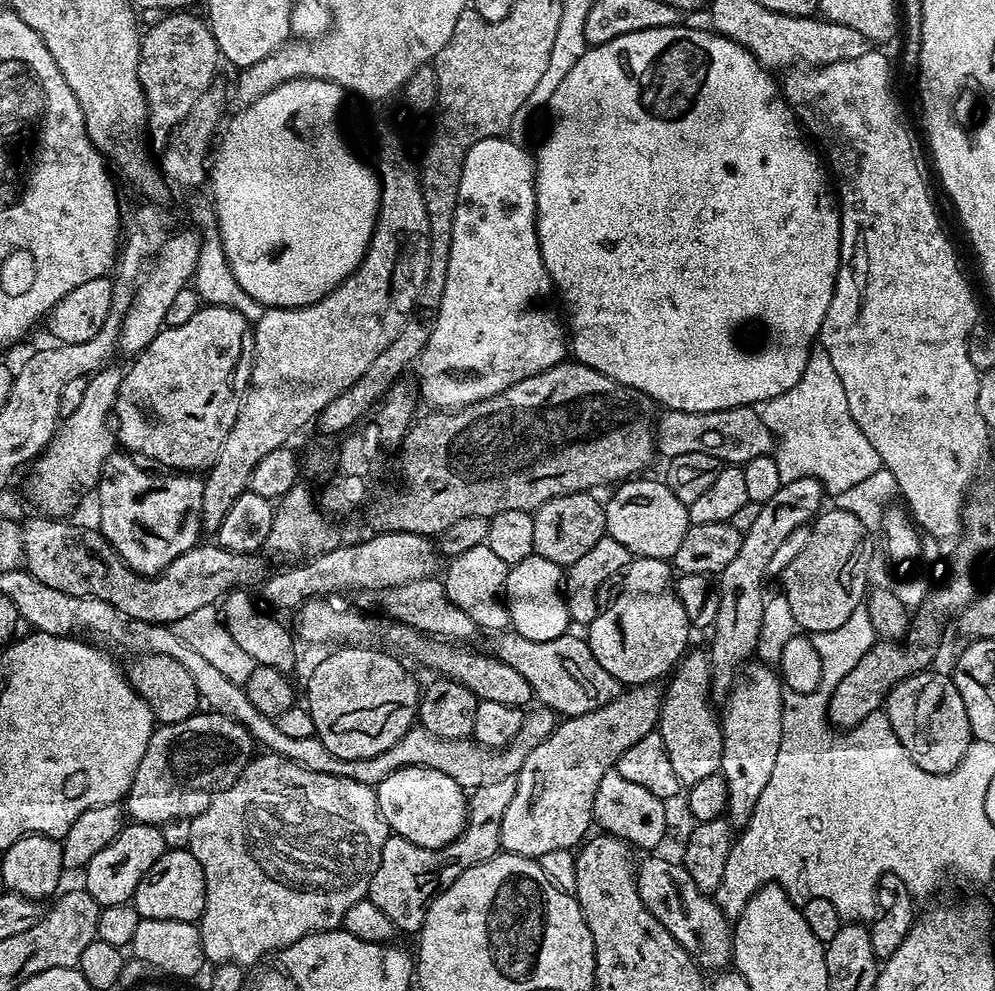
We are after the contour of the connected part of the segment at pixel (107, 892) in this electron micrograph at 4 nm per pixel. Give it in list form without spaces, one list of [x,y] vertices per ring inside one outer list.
[[[125,823],[122,831],[109,844],[102,846],[102,850],[98,850],[98,854],[94,854],[94,858],[90,858],[90,862],[83,868],[82,887],[101,908],[129,903],[138,890],[138,882],[146,878],[150,866],[162,858],[165,850],[164,833],[157,825]]]

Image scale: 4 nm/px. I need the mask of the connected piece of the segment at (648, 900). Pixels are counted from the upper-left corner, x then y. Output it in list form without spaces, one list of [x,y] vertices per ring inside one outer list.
[[[652,854],[649,860],[644,860],[640,864],[640,872],[635,873],[636,893],[640,895],[640,900],[644,903],[646,910],[662,927],[667,928],[668,932],[674,939],[683,946],[687,952],[694,957],[701,969],[716,968],[712,970],[724,970],[732,964],[732,930],[733,925],[730,923],[729,917],[724,915],[711,895],[707,892],[700,892],[694,882],[690,878],[683,866],[671,864],[668,860],[656,856],[660,854]]]

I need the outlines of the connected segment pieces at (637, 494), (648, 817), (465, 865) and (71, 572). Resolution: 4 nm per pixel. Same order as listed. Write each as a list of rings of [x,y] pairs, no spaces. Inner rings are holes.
[[[629,478],[615,489],[616,492],[604,504],[607,535],[620,542],[633,556],[671,561],[682,543],[688,528],[688,505],[668,489],[667,483],[660,480]]]
[[[613,770],[606,774],[606,778],[602,778],[602,782],[598,782],[598,794],[594,794],[592,819],[601,833],[616,836],[633,849],[656,850],[663,842],[664,831],[668,828],[668,812],[664,808],[667,808],[665,801],[625,780]]]
[[[515,776],[490,782],[490,786],[471,789],[468,822],[452,844],[441,848],[423,848],[414,846],[414,842],[401,836],[389,835],[386,846],[382,846],[378,870],[374,870],[374,878],[370,878],[367,899],[372,900],[374,906],[378,906],[378,910],[382,910],[382,914],[386,914],[386,918],[390,918],[401,933],[419,933],[424,912],[436,893],[453,884],[462,873],[470,870],[470,866],[478,866],[478,862],[486,862],[501,851],[502,817],[506,814],[506,806],[510,806],[510,798],[514,798],[515,789]]]
[[[36,514],[33,520],[23,521],[20,529],[23,567],[38,578],[38,582],[54,586],[54,590],[102,598],[102,602],[110,602],[114,610],[122,610],[122,614],[142,622],[171,626],[186,615],[198,613],[202,606],[215,605],[229,590],[240,590],[248,586],[244,584],[252,584],[256,579],[259,581],[260,571],[264,568],[259,555],[231,552],[215,542],[200,542],[174,558],[163,572],[144,576],[135,572],[95,527],[83,528],[64,520],[67,519]]]

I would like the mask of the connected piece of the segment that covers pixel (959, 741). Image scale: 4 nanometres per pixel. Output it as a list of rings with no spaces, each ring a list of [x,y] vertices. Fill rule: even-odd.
[[[932,671],[915,672],[910,678],[895,684],[884,699],[882,711],[914,766],[918,766],[918,770],[926,774],[941,776],[947,772],[955,772],[963,765],[960,763],[963,762],[968,747],[974,744],[974,737],[970,730],[970,718],[966,718],[966,706],[962,706],[962,694],[958,694],[958,686],[947,671]]]

